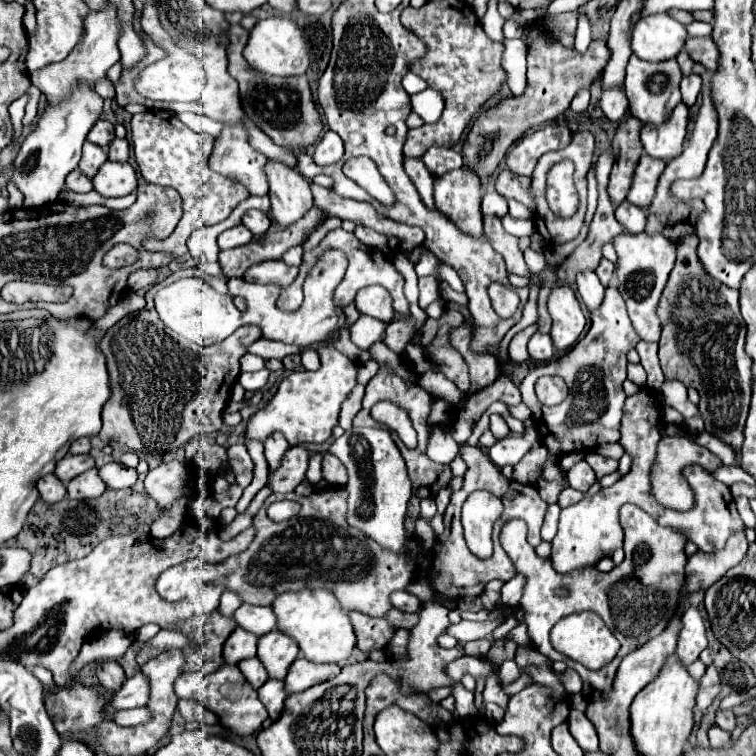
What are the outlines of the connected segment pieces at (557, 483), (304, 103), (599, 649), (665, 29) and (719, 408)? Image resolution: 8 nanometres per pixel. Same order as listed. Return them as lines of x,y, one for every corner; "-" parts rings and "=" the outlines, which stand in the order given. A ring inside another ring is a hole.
607,290
603,304
591,312
591,328
581,338
565,356
559,360
551,360
547,364
541,364
533,368
525,380
521,382
521,394
523,402
531,408
533,412
533,422
539,432
539,440
551,448
553,458
549,464
545,464
541,480
537,484
537,490
541,498
547,504
557,502
559,492
563,490
561,486
561,470
557,468
559,458
567,452
585,452
585,450
595,450
601,444
607,442
617,442
621,438
619,428
621,428
621,416
623,416
623,404
627,394
623,392
621,384
627,378
627,352
635,348
635,344
641,338
637,336
625,302
619,294
619,290
-
553,374
561,376
569,388
569,396
557,404
557,406
543,406
539,400
535,400
533,386
537,378
=
241,24
229,26
227,38
229,38
229,44
227,44
229,74
239,82
241,106
243,106
245,116
251,122
255,122
255,126
259,126
279,146
287,146
291,150
313,146
323,130
323,122
321,122
319,112
315,110
315,102
311,96
307,76
289,76
283,82
279,78
253,70
243,58
243,48
249,40
249,32
=
577,612
577,614
561,618
551,630
551,644
557,652
583,664
589,670
599,670
599,668
607,666
609,660
613,660
619,652
617,638
609,632
609,628
601,620
601,616
597,616
595,612
=
667,12
641,18
633,28
633,54
641,60
661,62
675,58
687,40
687,30
=
695,234
681,240
675,268
661,294
659,316
663,326
663,350
659,350
659,360
665,378
679,380
699,392
699,412
705,430
729,444
735,452
741,452
753,386
753,360
749,360
745,352
747,324
739,312
739,292
717,284
717,280
709,280
709,276
701,272
695,254
697,244
699,240

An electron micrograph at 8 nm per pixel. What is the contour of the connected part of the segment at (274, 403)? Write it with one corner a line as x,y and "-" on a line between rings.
323,344
317,348
317,352
321,356
321,368
317,372
297,370
285,376
279,384
277,394
267,402
267,406
249,418
245,440
265,442
273,432
281,432
289,444
297,446
323,444
331,436
331,430
339,420
341,404
357,384
357,364
333,346

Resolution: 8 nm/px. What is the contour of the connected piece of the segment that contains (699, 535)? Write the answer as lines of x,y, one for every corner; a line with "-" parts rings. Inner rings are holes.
689,466
683,470
683,476
687,478
687,484
693,490
695,496
695,506
687,512
679,512
673,510
673,528
685,532
685,536
695,542
699,546
699,550
703,552
715,552
725,548
727,540
735,534
735,532
745,532
745,524
741,520
741,516
735,510
735,502
731,498
731,492
725,484
713,480
713,476
709,476
709,472
705,472
701,466

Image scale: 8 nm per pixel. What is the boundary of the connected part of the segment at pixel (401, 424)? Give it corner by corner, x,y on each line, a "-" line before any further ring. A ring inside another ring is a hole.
383,400
371,408
371,416
377,422
383,422
387,428
395,430
407,448
417,446
417,438
415,438
415,430
413,430
409,414
401,406
391,404
389,400

